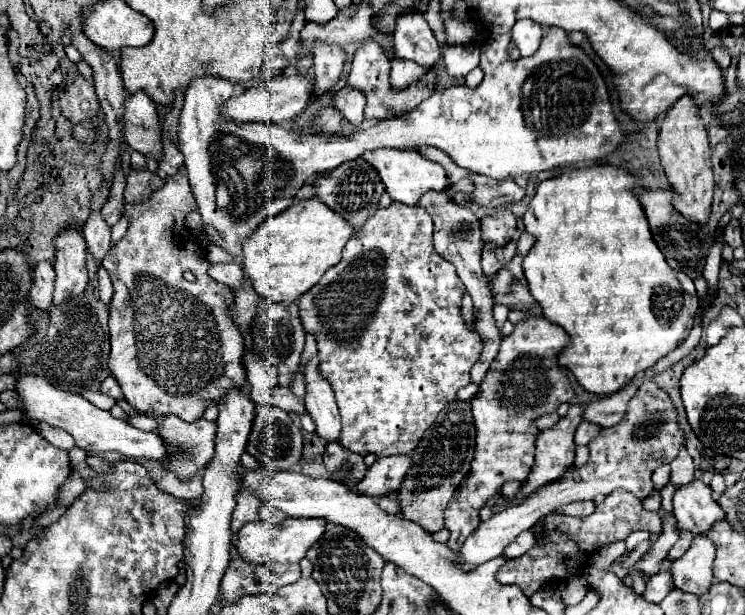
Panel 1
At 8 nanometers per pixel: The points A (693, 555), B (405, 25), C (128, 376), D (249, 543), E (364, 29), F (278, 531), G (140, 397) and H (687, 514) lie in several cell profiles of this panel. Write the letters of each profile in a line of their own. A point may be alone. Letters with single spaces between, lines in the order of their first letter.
A
B
C G
D F
E
H

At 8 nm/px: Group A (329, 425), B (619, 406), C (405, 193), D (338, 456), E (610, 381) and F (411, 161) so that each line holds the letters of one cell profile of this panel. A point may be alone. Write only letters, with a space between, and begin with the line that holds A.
A
B
C F
D
E

